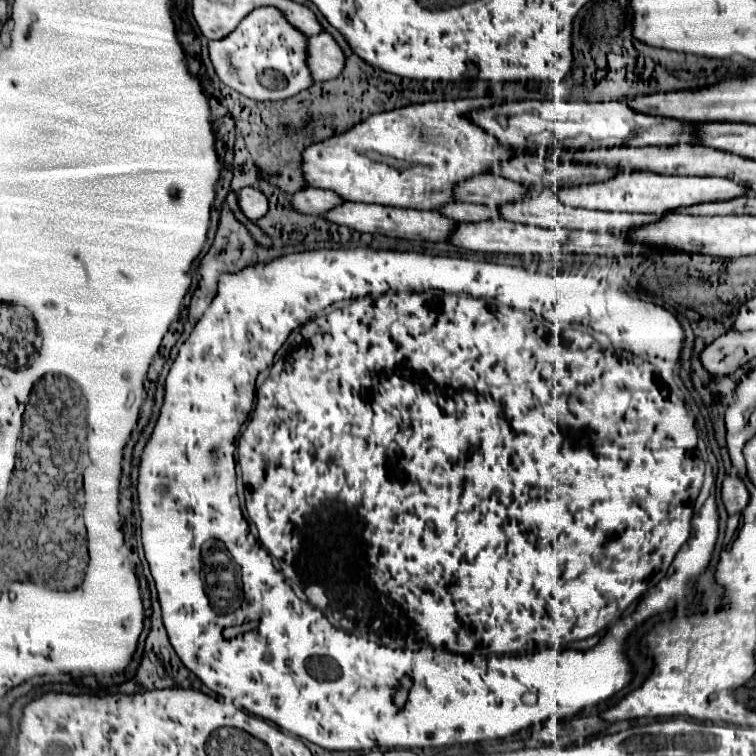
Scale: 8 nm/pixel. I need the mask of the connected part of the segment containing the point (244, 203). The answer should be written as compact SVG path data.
M244 187L238 191L238 207L250 221L258 221L268 211L268 199L262 195L260 189Z

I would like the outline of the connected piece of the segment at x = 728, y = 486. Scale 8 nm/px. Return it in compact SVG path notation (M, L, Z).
M726 477L724 479L724 483L722 483L722 503L724 503L728 515L740 513L748 505L748 491L746 491L744 483L740 481L740 477Z

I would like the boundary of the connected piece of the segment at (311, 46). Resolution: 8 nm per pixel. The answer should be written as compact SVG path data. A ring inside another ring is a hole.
M328 33L308 37L308 69L312 69L314 81L334 79L340 75L342 67L344 55Z

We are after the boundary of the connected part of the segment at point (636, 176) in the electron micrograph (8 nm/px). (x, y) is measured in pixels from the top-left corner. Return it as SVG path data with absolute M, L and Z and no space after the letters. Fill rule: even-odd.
M620 171L608 181L596 185L574 185L572 189L556 189L556 197L562 205L594 209L594 211L626 211L626 213L648 213L666 215L678 207L692 207L696 203L730 201L744 195L746 189L730 179L720 177L670 177L652 171Z

